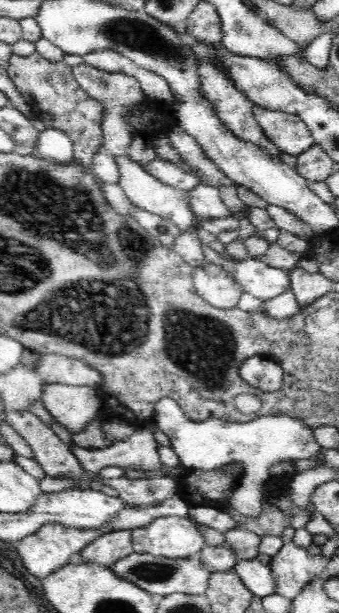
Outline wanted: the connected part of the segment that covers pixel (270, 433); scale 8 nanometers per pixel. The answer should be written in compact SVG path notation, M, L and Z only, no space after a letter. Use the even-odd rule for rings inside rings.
M164 397L157 401L155 411L150 418L152 426L156 426L170 439L170 445L179 463L185 469L214 470L230 462L243 464L242 478L232 492L230 511L240 515L257 517L261 513L263 486L272 478L270 468L276 462L284 460L310 460L320 456L321 446L314 437L314 431L304 425L302 420L296 420L283 414L260 416L249 422L231 422L223 418L210 418L205 422L194 422L186 418L178 403Z

